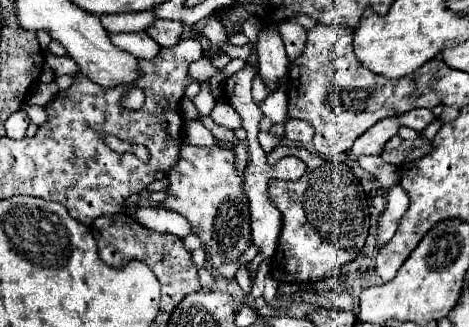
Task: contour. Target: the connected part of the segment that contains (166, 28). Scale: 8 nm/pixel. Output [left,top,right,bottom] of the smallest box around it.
[145,20,183,46]

